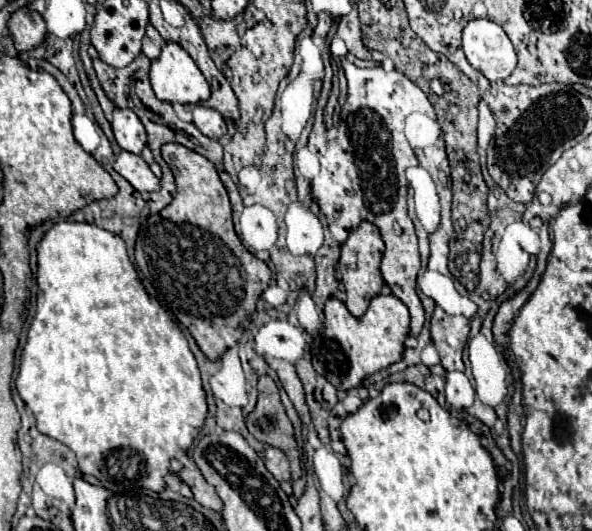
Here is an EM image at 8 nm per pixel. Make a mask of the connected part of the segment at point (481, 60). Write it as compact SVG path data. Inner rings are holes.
M473 18L463 28L463 50L469 64L491 82L505 80L517 66L509 36L497 22L487 18Z

